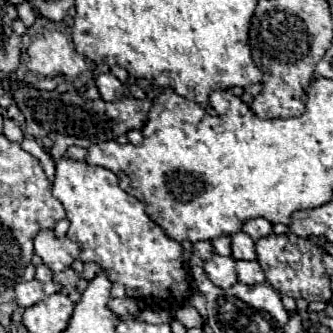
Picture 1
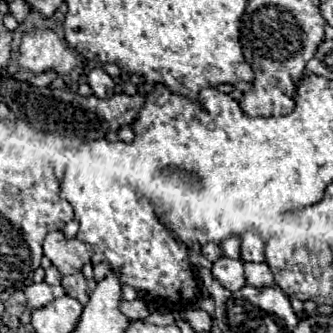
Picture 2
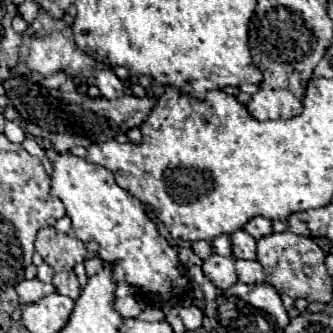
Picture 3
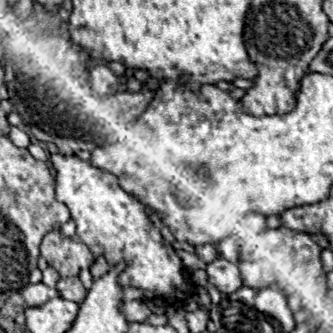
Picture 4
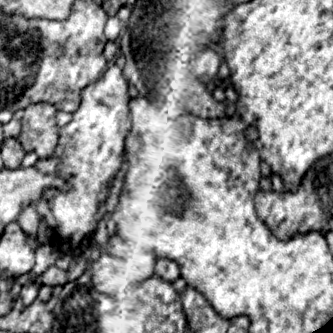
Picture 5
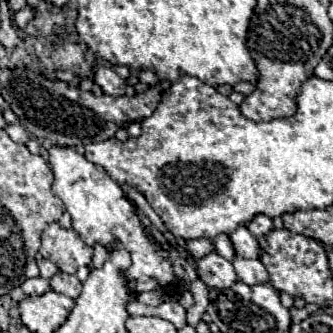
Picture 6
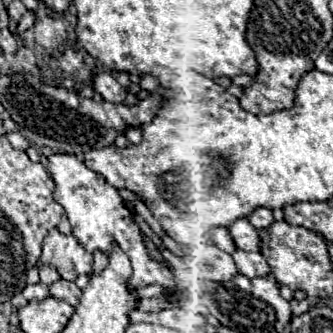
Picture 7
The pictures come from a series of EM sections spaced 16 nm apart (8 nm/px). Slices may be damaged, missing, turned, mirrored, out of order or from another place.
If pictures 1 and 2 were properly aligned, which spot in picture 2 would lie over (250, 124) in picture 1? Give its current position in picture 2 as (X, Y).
(241, 121)

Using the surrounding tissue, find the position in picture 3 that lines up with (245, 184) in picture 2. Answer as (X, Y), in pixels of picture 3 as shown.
(254, 186)

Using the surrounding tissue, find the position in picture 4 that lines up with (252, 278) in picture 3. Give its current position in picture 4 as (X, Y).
(258, 281)

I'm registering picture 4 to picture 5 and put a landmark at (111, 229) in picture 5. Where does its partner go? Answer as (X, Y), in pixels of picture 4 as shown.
(188, 247)

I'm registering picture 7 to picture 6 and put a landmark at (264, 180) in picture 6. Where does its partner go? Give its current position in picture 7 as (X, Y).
(264, 173)

